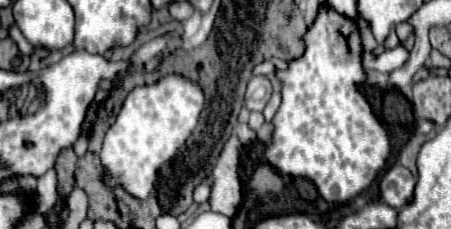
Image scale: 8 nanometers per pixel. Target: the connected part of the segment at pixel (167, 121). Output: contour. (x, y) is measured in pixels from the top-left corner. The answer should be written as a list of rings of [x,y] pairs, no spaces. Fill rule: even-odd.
[[[164,75],[152,85],[134,87],[116,117],[116,121],[108,127],[102,149],[102,181],[114,189],[122,187],[128,195],[144,201],[148,199],[154,183],[158,179],[158,171],[164,163],[176,155],[176,151],[186,143],[190,133],[194,131],[200,111],[204,105],[204,91],[198,81],[188,79],[184,75]]]

